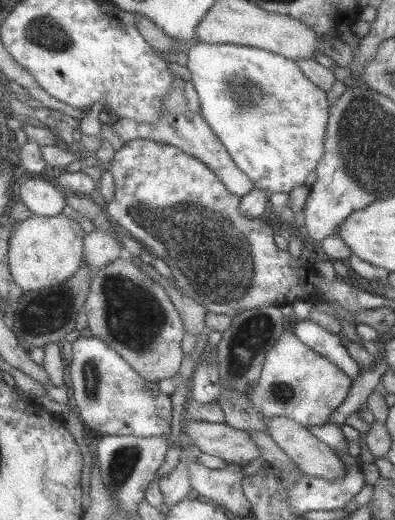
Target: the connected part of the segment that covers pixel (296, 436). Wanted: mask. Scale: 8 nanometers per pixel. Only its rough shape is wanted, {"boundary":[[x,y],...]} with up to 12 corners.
{"boundary":[[262,417],[266,433],[302,474],[345,471],[334,450],[286,417]]}

